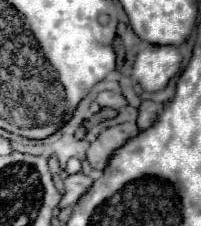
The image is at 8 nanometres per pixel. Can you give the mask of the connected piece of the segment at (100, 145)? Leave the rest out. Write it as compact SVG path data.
M122 122L118 126L108 126L104 128L98 138L90 144L90 148L86 150L86 160L90 162L90 166L94 170L104 170L110 154L120 148L130 136L134 136L138 132L136 122Z

